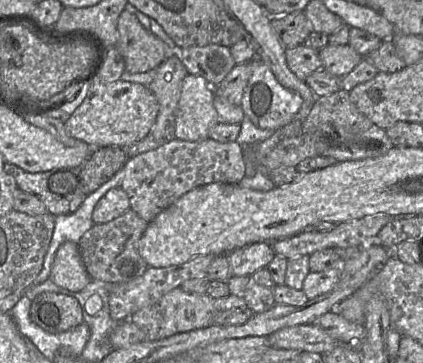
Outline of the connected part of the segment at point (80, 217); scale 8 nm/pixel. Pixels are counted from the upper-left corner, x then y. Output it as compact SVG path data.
M124 167L97 190L88 194L81 206L74 213L54 217L54 231L44 257L41 272L35 279L35 284L24 290L24 295L30 301L39 293L45 291L60 292L62 290L53 282L45 282L49 278L55 254L59 246L66 241L79 242L82 236L95 224L93 222L93 211L96 204L109 189L121 185L123 175Z

